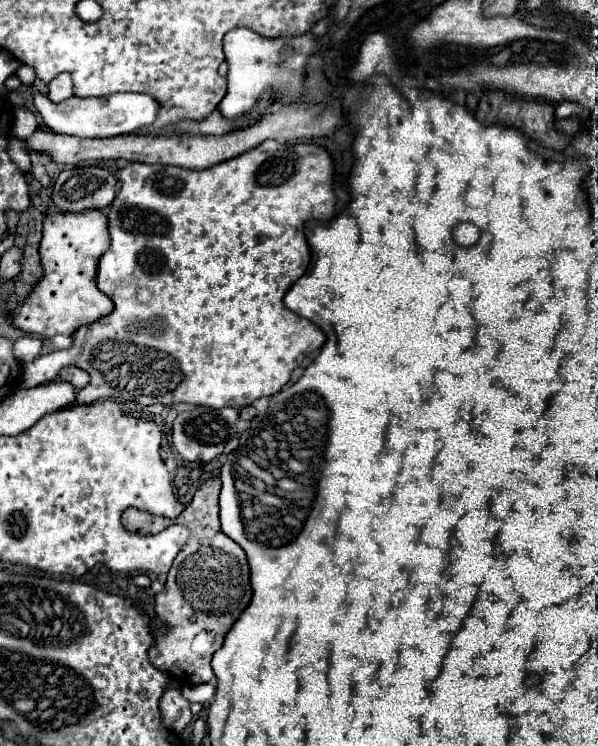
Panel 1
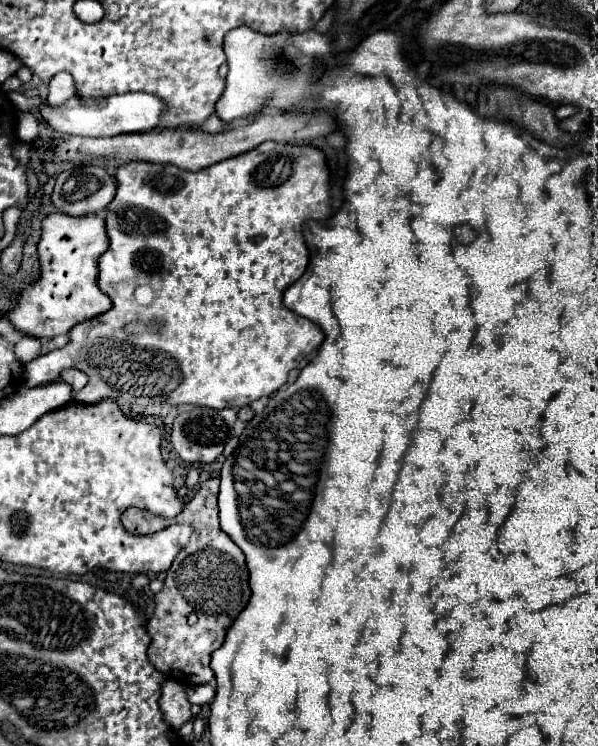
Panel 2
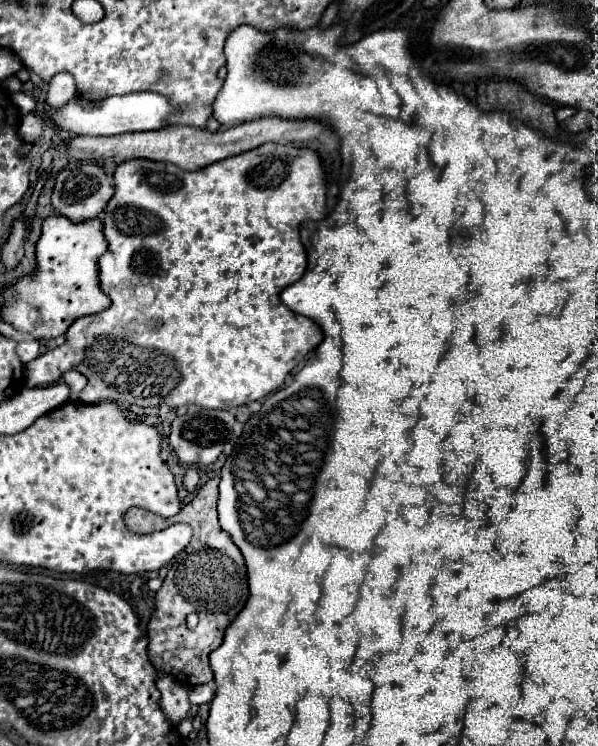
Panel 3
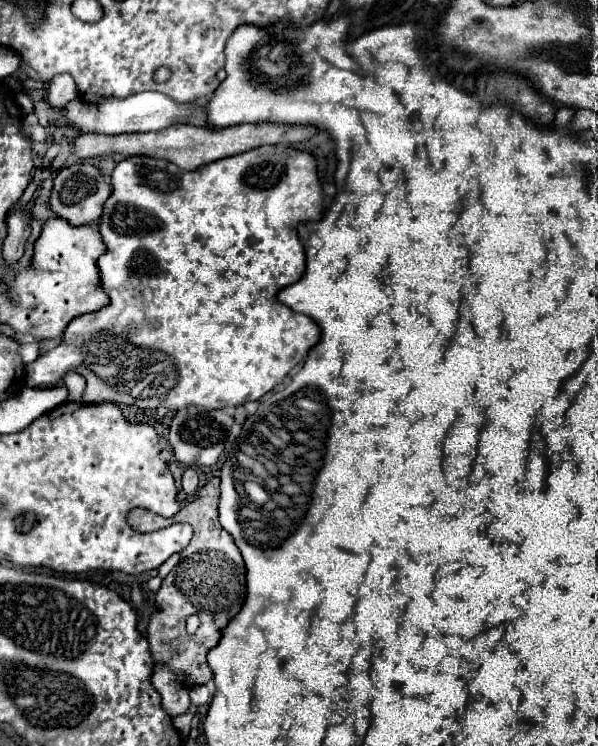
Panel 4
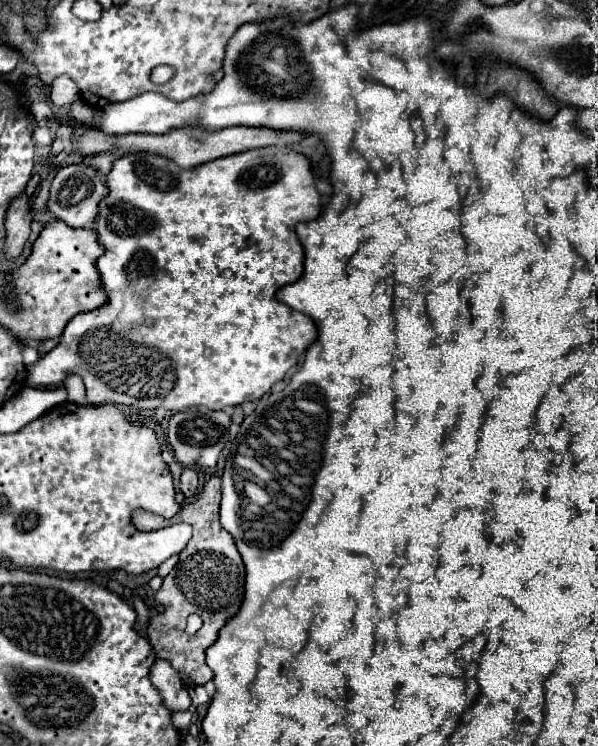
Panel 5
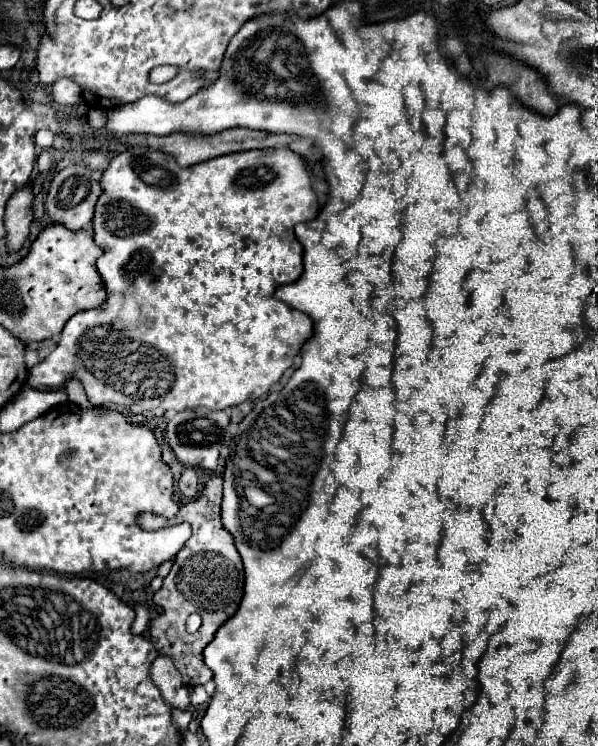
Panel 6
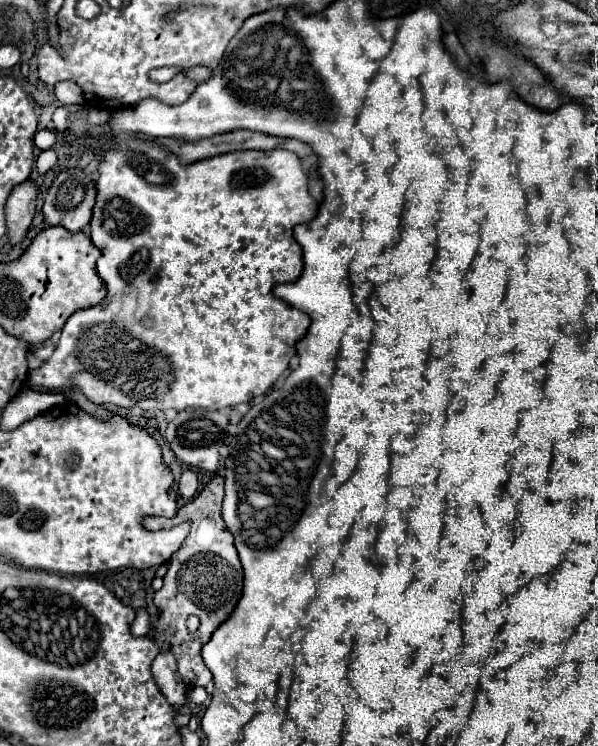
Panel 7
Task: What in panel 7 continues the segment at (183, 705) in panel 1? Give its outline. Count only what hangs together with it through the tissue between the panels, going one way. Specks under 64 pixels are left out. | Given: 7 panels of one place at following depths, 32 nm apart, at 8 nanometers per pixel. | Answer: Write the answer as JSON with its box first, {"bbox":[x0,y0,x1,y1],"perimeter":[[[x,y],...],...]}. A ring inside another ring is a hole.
{"bbox":[152,652,186,704],"perimeter":[[[160,652],[152,664],[152,674],[156,678],[156,684],[160,686],[162,694],[168,698],[168,702],[174,704],[186,704],[186,684],[182,676],[178,674],[176,656],[172,652]]]}

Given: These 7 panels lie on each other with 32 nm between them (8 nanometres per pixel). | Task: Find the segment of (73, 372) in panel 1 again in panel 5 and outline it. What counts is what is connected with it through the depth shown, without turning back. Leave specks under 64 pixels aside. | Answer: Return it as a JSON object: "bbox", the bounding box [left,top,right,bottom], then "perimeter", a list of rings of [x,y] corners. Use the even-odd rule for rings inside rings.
{"bbox":[64,376,88,406],"perimeter":[[[68,376],[64,380],[64,388],[68,390],[68,400],[74,402],[74,404],[80,404],[80,406],[88,406],[86,402],[86,394],[84,394],[84,384],[82,384],[82,378],[80,376]]]}

